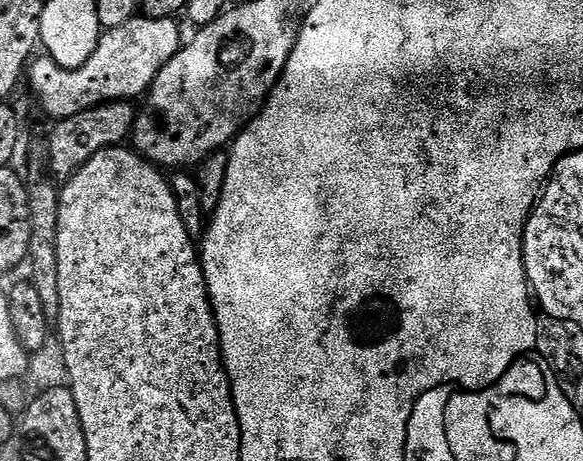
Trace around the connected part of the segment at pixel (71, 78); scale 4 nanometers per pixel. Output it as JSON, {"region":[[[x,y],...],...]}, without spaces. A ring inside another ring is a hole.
{"region":[[[140,14],[140,17],[137,15],[117,28],[109,28],[103,33],[96,53],[77,68],[63,68],[51,56],[41,55],[41,60],[37,59],[30,68],[32,88],[41,106],[50,115],[56,116],[57,121],[61,121],[96,108],[99,104],[114,100],[128,102],[133,99],[131,96],[143,97],[151,89],[158,73],[176,57],[182,47],[180,28],[175,22],[172,18],[156,19]]]}

